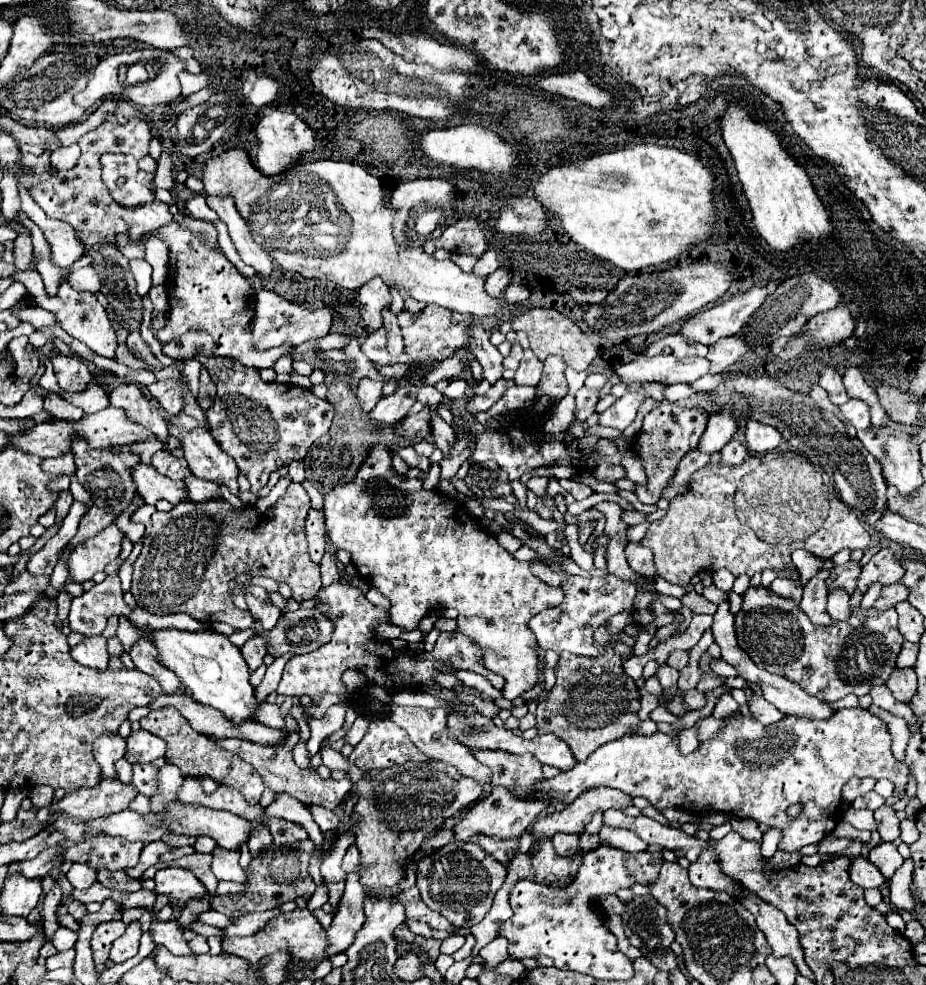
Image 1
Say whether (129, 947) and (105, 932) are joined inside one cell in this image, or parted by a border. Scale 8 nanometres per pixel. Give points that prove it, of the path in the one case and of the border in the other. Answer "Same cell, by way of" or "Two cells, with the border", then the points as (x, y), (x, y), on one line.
Two cells, with the border (109, 958), (112, 943), (114, 943), (114, 941), (116, 941), (118, 937), (124, 935), (127, 926)

